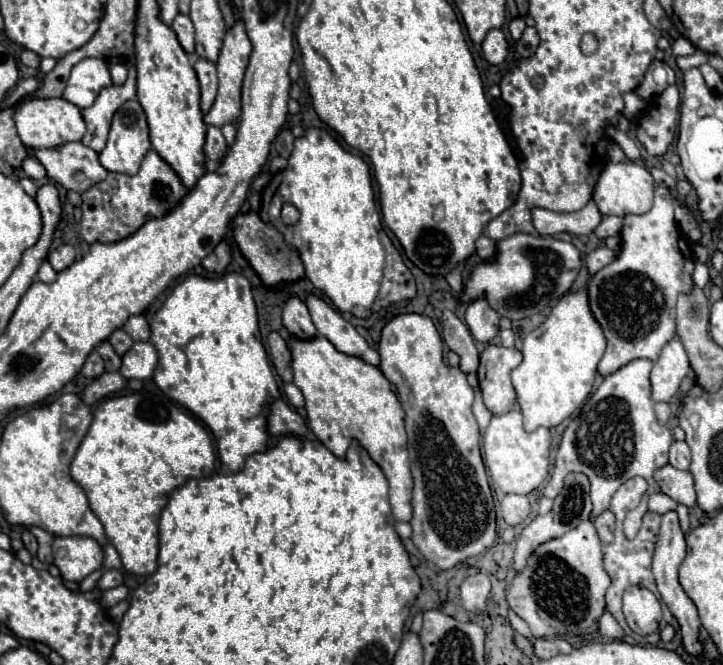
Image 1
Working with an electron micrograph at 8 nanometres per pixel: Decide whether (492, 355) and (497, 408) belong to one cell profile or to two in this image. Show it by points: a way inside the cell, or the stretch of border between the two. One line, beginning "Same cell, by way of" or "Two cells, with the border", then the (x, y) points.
Same cell, by way of (498, 407)

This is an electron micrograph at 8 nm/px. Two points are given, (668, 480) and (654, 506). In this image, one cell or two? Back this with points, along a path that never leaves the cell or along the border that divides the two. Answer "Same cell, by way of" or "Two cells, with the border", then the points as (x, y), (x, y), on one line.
Two cells, with the border (660, 490), (663, 491), (665, 494), (668, 494), (671, 498), (673, 498), (673, 500), (675, 500), (675, 502), (678, 503)

